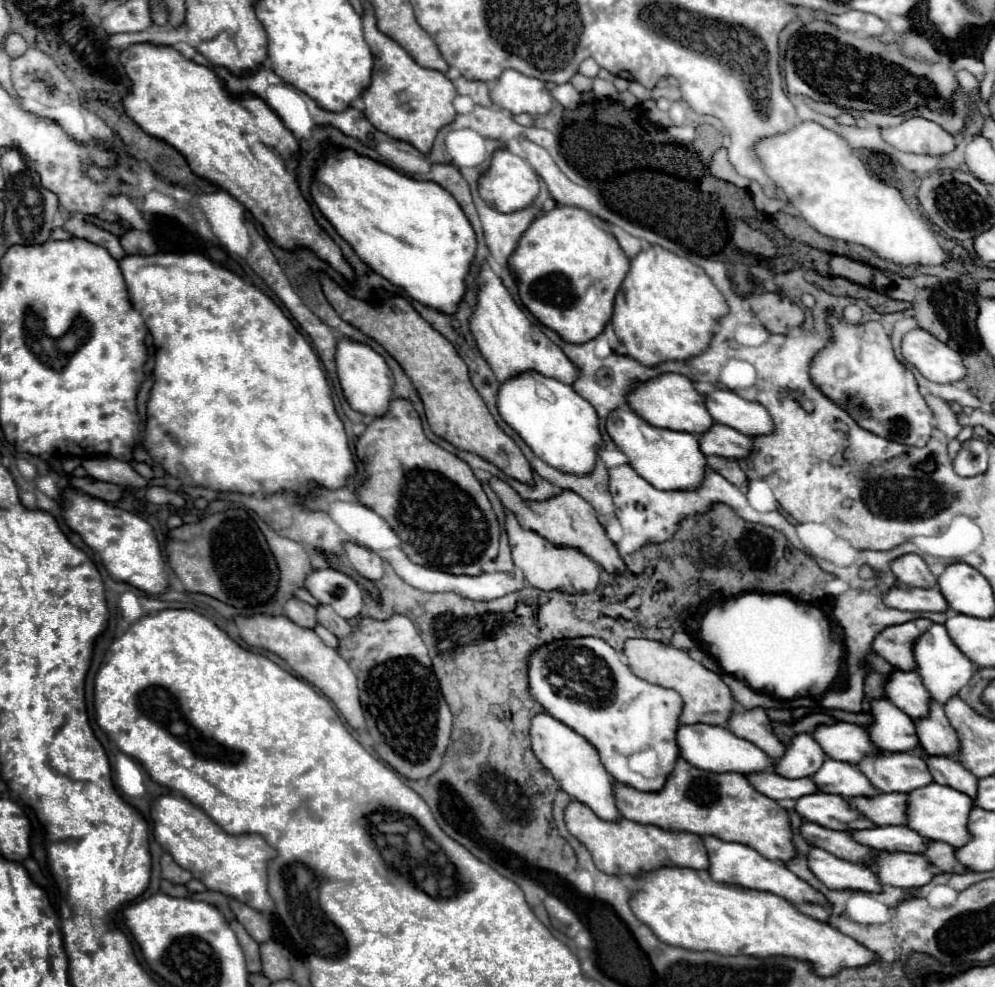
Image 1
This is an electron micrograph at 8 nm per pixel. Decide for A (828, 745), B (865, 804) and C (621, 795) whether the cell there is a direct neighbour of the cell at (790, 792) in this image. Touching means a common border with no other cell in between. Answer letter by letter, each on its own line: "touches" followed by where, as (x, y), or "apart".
A: apart
B: apart
C: touches (758, 790)

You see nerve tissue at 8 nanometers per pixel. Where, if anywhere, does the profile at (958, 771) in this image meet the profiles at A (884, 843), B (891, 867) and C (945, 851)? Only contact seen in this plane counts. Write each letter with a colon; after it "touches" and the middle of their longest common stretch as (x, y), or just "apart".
A: apart
B: apart
C: apart

